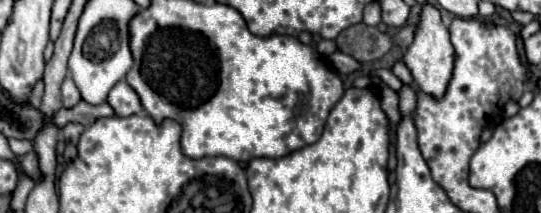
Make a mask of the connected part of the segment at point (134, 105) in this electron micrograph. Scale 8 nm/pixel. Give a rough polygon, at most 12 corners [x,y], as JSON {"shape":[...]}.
{"shape":[[125,80],[115,84],[107,102],[117,116],[145,112]]}

